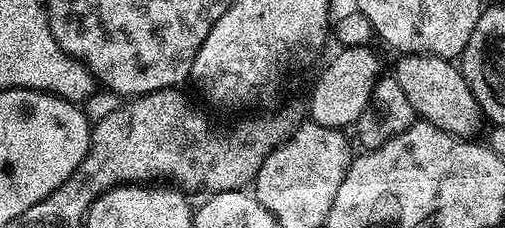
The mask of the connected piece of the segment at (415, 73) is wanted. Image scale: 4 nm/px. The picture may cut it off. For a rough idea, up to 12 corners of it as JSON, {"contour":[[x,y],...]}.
{"contour":[[403,54],[393,70],[422,121],[471,136],[481,111],[450,58]]}

